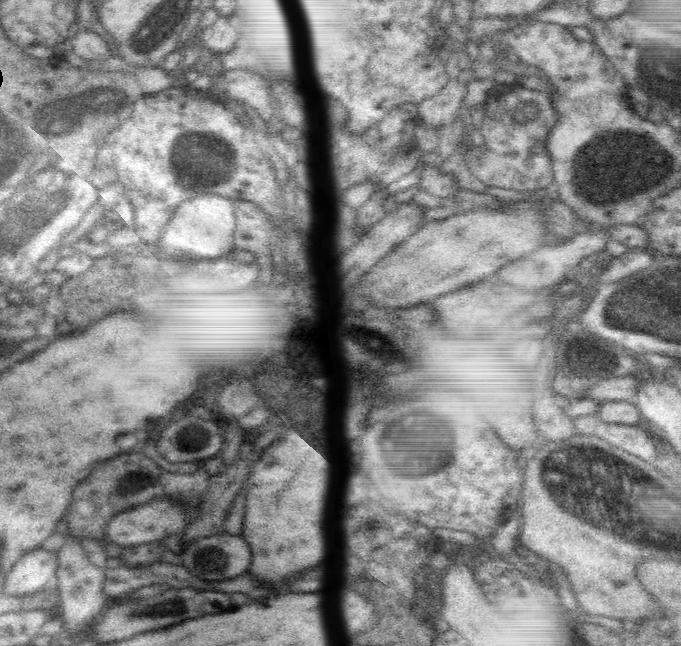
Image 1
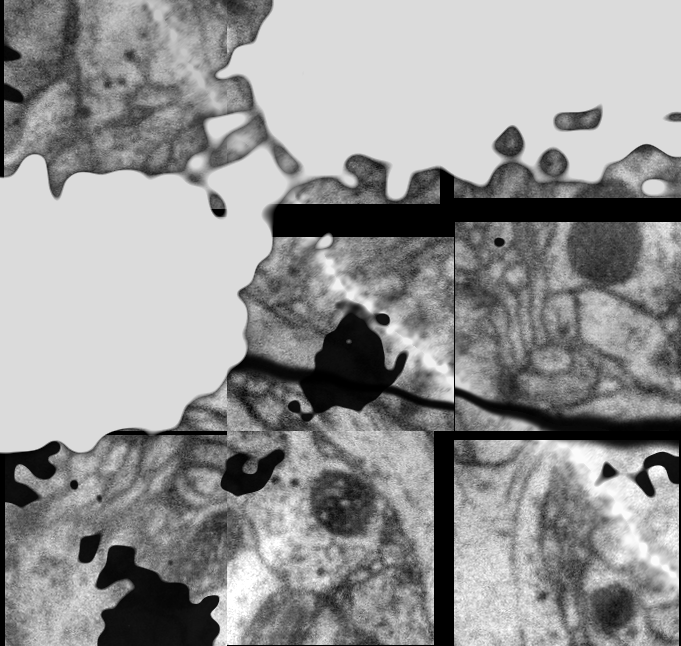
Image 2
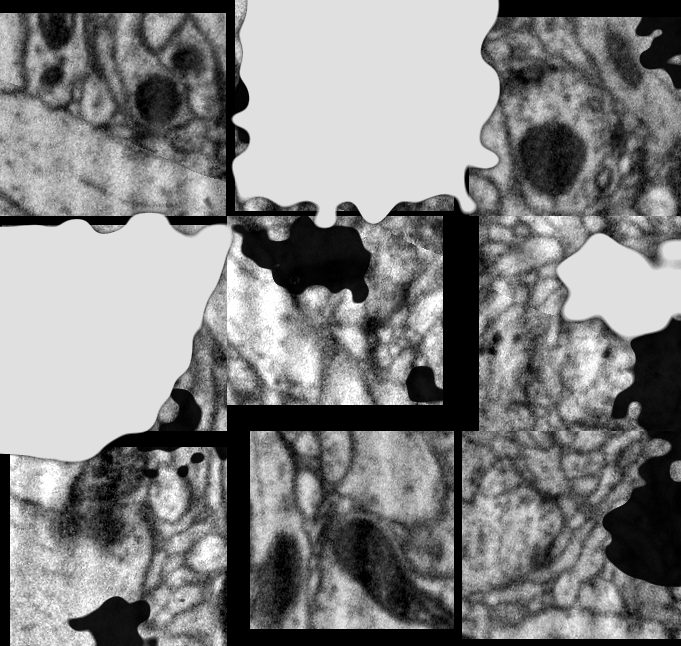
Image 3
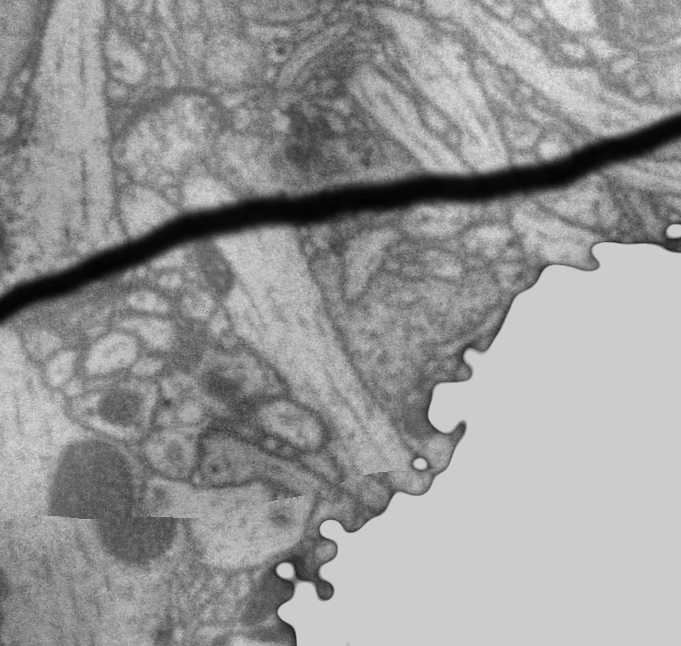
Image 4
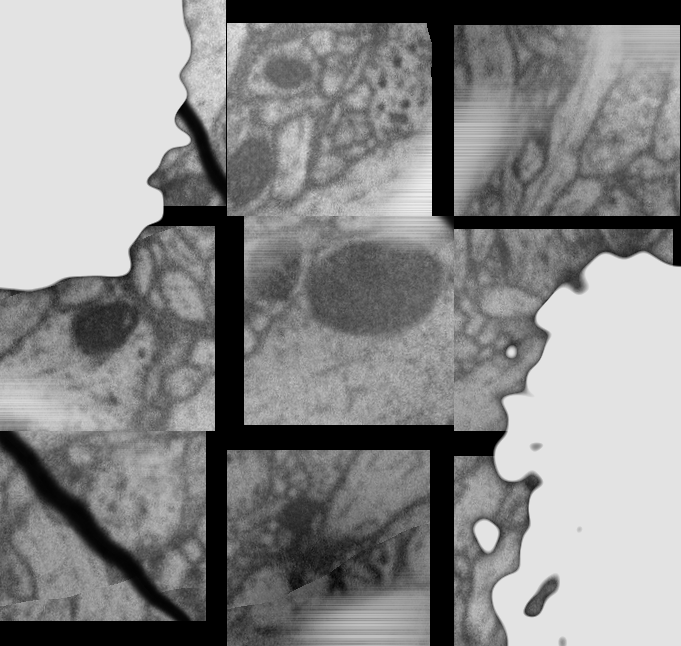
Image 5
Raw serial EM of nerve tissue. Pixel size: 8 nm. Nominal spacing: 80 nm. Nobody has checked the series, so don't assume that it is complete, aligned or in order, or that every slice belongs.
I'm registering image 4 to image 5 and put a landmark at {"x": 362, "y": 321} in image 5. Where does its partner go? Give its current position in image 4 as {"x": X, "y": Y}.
{"x": 60, "y": 485}

